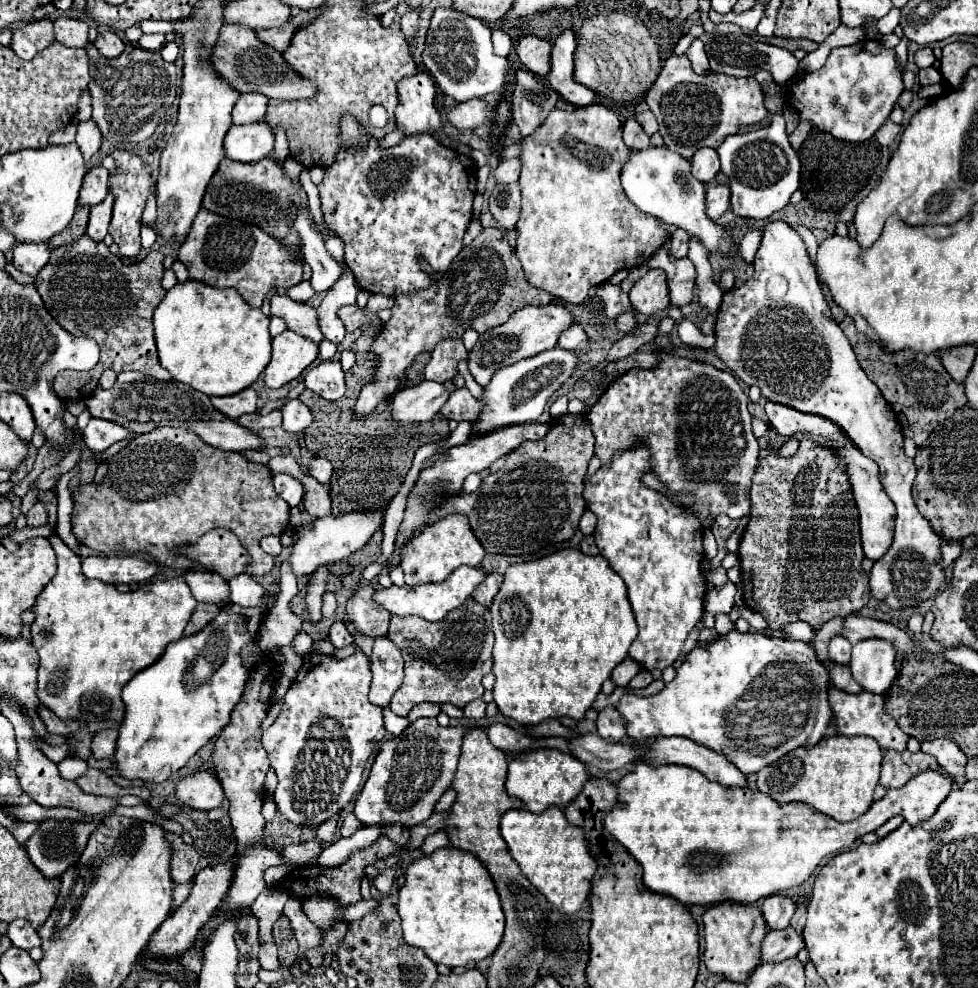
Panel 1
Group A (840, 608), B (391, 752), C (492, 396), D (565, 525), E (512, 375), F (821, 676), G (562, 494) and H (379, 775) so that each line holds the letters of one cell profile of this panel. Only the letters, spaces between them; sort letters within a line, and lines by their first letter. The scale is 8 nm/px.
A
B H
C E
D G
F

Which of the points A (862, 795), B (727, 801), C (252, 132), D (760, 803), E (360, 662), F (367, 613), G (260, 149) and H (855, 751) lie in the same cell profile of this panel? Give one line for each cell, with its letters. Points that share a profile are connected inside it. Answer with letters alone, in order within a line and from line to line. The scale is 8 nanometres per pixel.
A H
B D
C G
E
F

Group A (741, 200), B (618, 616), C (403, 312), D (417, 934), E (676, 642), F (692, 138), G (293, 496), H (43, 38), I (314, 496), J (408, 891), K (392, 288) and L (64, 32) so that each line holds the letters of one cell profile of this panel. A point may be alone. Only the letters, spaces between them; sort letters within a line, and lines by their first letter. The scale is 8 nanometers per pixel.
A
B
C
D J
E
F
G
H
I
K
L

